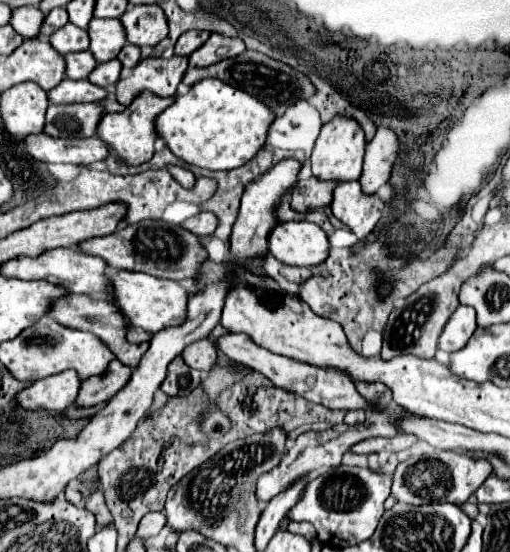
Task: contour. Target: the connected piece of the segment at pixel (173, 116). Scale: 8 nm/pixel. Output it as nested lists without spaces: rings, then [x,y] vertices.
[[[202,79],[194,83],[186,95],[176,95],[174,103],[166,107],[154,121],[156,133],[160,139],[164,139],[166,147],[182,161],[194,167],[204,167],[212,171],[230,171],[236,167],[242,167],[246,161],[250,161],[266,141],[266,131],[270,123],[274,121],[274,113],[264,105],[258,103],[252,95],[246,95],[244,91],[238,91],[220,79]]]

